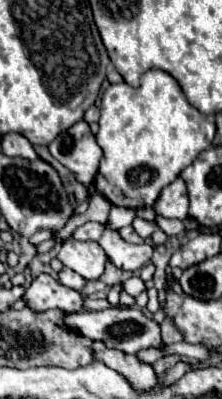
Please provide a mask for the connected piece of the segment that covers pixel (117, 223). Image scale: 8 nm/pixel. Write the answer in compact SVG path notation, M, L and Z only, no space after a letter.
M113 207L111 213L109 213L109 225L113 229L121 229L125 225L129 225L135 217L135 209L129 209L129 207Z

